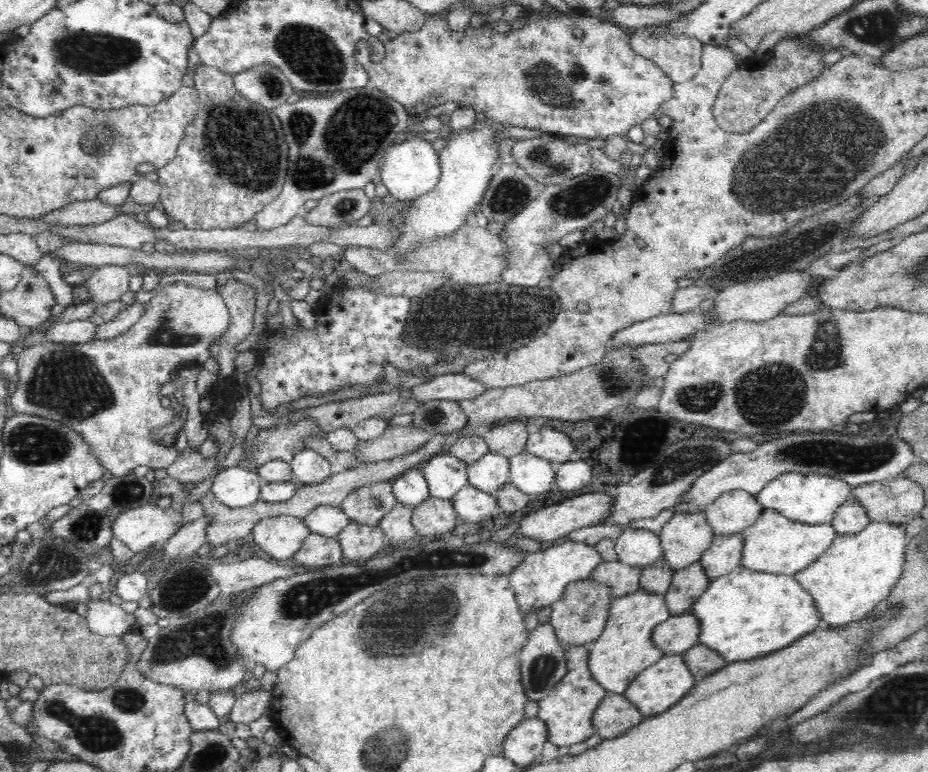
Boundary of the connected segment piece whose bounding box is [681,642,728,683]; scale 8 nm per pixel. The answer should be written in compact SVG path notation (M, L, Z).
M698 642L696 646L681 653L685 665L694 675L695 682L700 682L710 673L716 672L720 667L728 664L727 660L715 650Z

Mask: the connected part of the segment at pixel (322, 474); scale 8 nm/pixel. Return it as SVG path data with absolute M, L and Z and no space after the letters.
M305 448L293 457L290 464L294 476L306 485L315 485L324 482L334 474L330 462L312 449Z

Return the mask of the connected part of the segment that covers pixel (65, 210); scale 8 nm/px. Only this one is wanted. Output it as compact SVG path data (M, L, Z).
M92 199L70 203L58 211L38 218L38 222L54 224L54 226L87 226L100 224L119 215L116 204L106 204L102 200Z

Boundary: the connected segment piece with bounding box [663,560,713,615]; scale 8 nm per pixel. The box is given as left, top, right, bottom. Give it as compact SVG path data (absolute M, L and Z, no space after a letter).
M699 560L675 570L669 589L663 593L669 612L672 615L689 612L695 600L707 591L712 581Z

